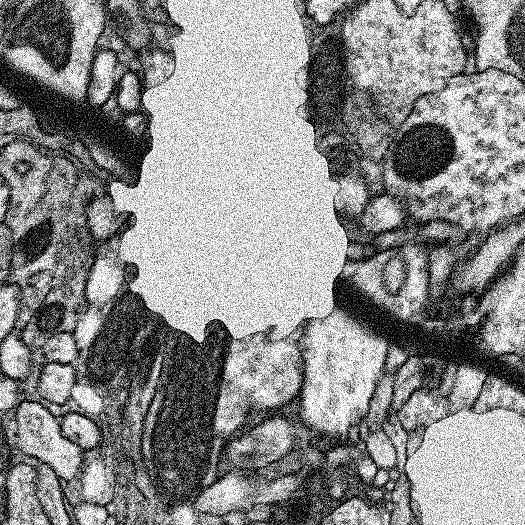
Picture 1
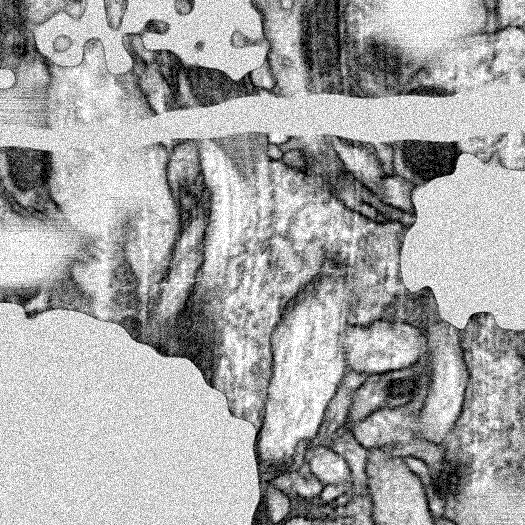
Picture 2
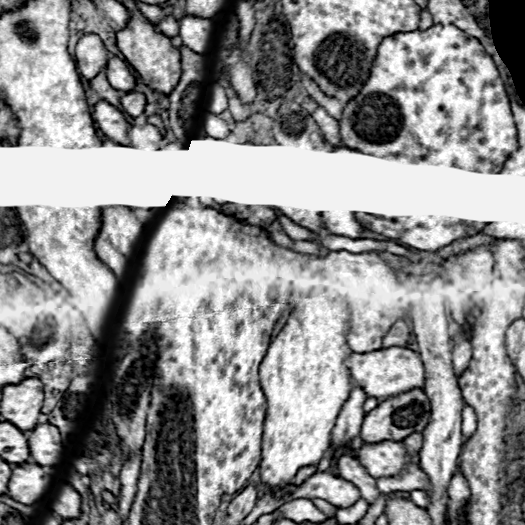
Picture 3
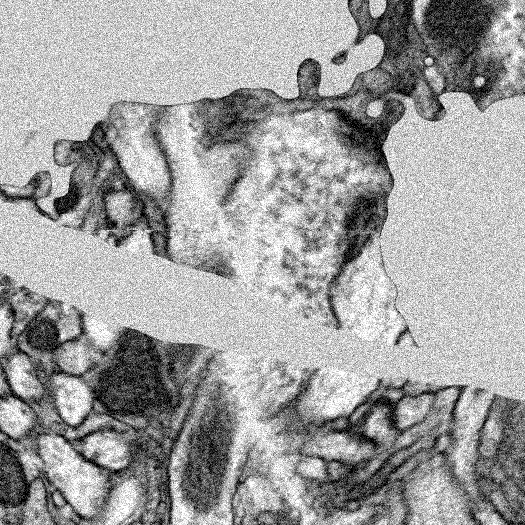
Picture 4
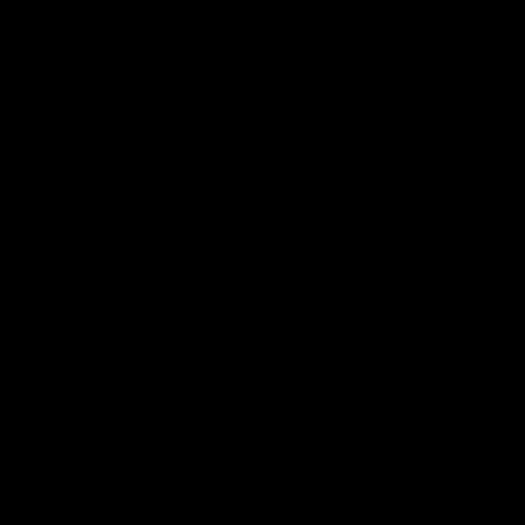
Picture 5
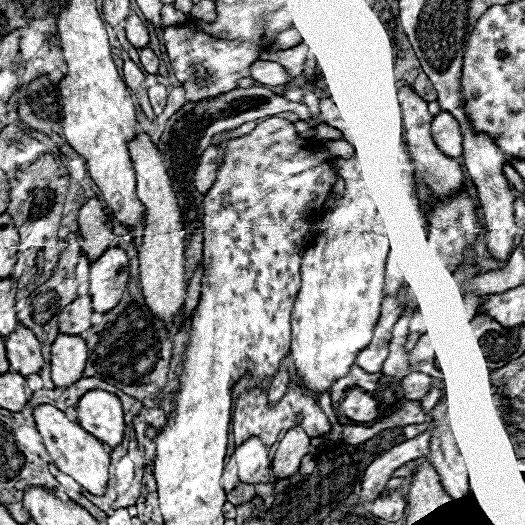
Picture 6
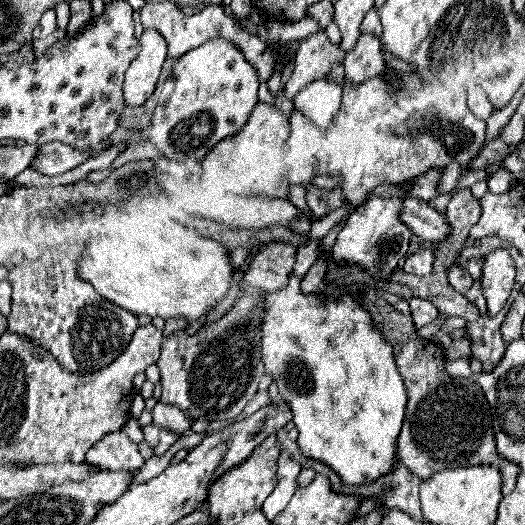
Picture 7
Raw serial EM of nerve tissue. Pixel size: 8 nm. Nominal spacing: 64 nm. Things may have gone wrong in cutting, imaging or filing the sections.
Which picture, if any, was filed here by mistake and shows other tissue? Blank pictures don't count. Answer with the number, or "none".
7

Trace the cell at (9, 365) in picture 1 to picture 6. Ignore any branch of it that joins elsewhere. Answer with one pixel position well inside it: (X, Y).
(24, 350)

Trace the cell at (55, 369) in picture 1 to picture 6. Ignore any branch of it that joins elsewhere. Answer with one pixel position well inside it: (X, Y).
(69, 352)

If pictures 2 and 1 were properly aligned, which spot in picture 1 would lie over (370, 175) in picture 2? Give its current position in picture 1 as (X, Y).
(359, 205)

